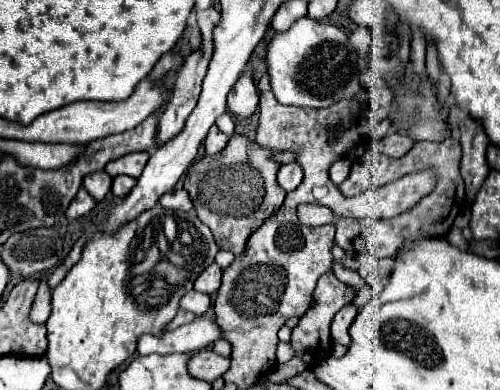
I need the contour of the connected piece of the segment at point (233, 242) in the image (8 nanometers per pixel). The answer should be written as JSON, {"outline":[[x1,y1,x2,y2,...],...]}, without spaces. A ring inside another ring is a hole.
{"outline":[[235,132,223,152,203,156,187,170,183,186,191,196,197,218,211,228,217,246,235,256,243,252,247,238,283,204,285,192,277,186,277,170,281,164,275,162,273,156,273,150]]}

